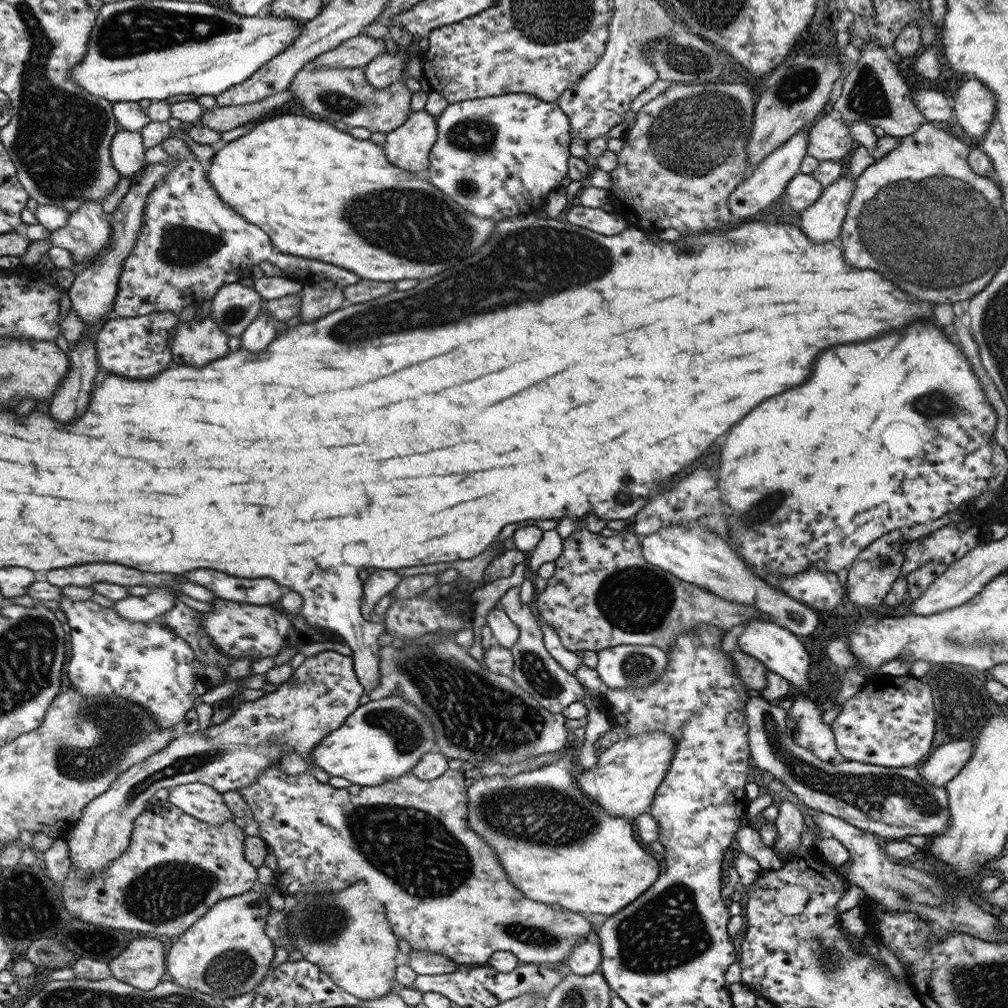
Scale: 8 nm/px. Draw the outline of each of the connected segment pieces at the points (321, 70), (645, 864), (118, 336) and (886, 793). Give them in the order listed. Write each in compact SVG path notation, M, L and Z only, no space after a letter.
M412 57L410 67L404 72L402 78L394 84L383 88L375 88L368 80L366 69L360 67L321 67L314 62L308 63L294 77L289 92L298 98L306 110L318 116L326 116L330 120L345 122L349 128L362 126L370 132L395 131L404 124L413 111L411 98L413 92L406 87L406 78L420 79L423 77L423 61L421 57Z
M564 754L546 767L524 772L516 778L492 776L474 779L468 789L468 821L475 832L488 840L488 844L492 844L496 852L500 852L500 860L504 860L504 864L508 864L508 872L512 872L510 879L516 882L515 887L524 896L542 904L560 904L562 908L576 913L613 916L656 882L660 866L638 844L632 824L626 817L612 816L591 797L580 792L576 777L574 778L576 768L572 756Z
M151 312L132 318L109 317L99 325L94 335L98 358L106 372L116 372L118 376L128 376L134 380L146 380L160 374L172 360L168 334L182 320L173 312Z
M750 697L746 703L746 721L748 722L748 739L750 755L756 766L772 774L774 780L780 780L790 792L794 793L804 804L816 810L837 816L848 821L852 826L882 836L888 840L902 840L906 836L925 836L940 834L949 826L949 802L945 789L934 787L912 767L877 767L862 762L844 761L833 765L824 762L812 752L798 746L793 736L788 733L787 713L777 705L762 697Z

